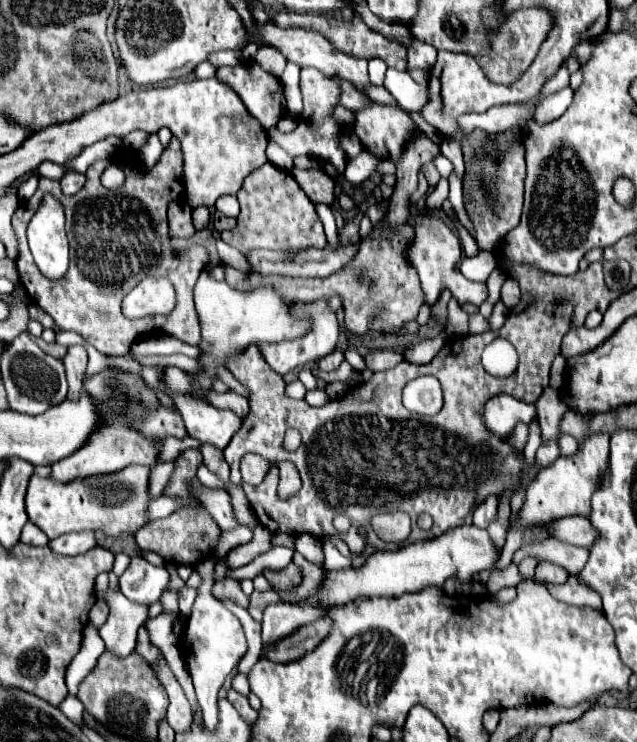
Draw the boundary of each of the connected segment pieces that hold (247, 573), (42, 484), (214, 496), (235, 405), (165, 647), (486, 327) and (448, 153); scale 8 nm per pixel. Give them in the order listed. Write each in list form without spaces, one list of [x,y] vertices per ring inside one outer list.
[[[272,547],[268,553],[262,553],[258,559],[254,559],[250,565],[242,567],[242,579],[246,577],[256,577],[258,573],[262,573],[266,567],[268,569],[282,569],[286,567],[294,557],[292,549],[286,547]]]
[[[130,465],[108,475],[94,475],[82,481],[58,483],[50,477],[32,475],[26,493],[28,519],[40,527],[48,539],[72,531],[102,531],[108,537],[134,535],[140,525],[148,523],[148,475],[150,467]]]
[[[196,477],[188,481],[188,489],[196,499],[200,499],[200,503],[208,509],[208,513],[214,517],[214,521],[218,523],[218,527],[222,531],[232,531],[238,527],[234,513],[232,513],[230,497],[226,491],[200,485],[200,481]]]
[[[201,390],[199,392],[205,395],[208,402],[214,407],[230,409],[242,419],[246,418],[249,413],[250,407],[247,398],[234,391],[218,393],[213,390]]]
[[[160,613],[158,617],[150,619],[146,623],[148,631],[150,631],[150,637],[154,641],[154,645],[158,645],[164,655],[166,655],[166,661],[170,661],[170,669],[176,677],[176,681],[182,685],[184,693],[186,693],[186,699],[190,701],[190,707],[192,707],[192,715],[196,719],[198,725],[202,725],[202,711],[198,709],[198,701],[196,701],[196,693],[194,693],[194,687],[192,687],[192,681],[190,681],[190,673],[186,669],[186,663],[184,663],[184,657],[182,657],[182,649],[180,649],[180,643],[178,643],[178,637],[172,633],[172,625],[174,625],[174,619],[176,619],[176,613]]]
[[[474,313],[470,317],[470,333],[486,333],[486,331],[490,331],[490,323],[480,313]]]
[[[446,138],[441,144],[441,153],[446,158],[452,161],[454,169],[460,177],[463,178],[465,174],[465,164],[461,151],[460,141],[455,138]]]

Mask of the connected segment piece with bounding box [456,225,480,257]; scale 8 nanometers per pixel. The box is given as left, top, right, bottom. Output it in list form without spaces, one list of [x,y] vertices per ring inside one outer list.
[[[456,225],[456,229],[458,229],[458,235],[460,235],[460,241],[462,241],[462,247],[464,247],[464,255],[466,257],[476,257],[478,255],[478,245],[476,245],[476,241],[468,235],[468,231],[462,227],[462,225]]]

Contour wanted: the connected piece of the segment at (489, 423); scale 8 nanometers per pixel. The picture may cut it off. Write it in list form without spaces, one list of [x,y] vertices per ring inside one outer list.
[[[510,395],[492,397],[486,403],[486,411],[484,411],[486,427],[500,437],[512,433],[514,425],[518,423],[530,425],[534,417],[536,417],[536,405],[528,405]]]

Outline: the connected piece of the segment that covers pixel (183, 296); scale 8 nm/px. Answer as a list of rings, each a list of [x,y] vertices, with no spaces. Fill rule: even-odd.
[[[172,139],[170,147],[162,153],[158,163],[150,171],[136,167],[128,169],[128,179],[120,189],[106,189],[100,183],[100,175],[108,161],[96,161],[88,167],[88,181],[74,197],[64,197],[60,183],[40,177],[40,185],[32,199],[24,201],[14,213],[14,229],[20,245],[18,271],[20,283],[34,299],[34,303],[46,311],[56,325],[66,331],[80,333],[90,345],[104,355],[126,355],[138,335],[150,333],[150,329],[164,331],[188,345],[202,341],[198,313],[192,301],[192,289],[200,271],[208,265],[208,251],[200,245],[192,245],[186,251],[174,251],[168,235],[167,210],[169,202],[181,199],[184,193],[182,149],[178,139]],[[54,193],[66,213],[66,233],[70,241],[70,267],[62,279],[46,279],[42,273],[34,273],[32,253],[26,243],[26,227],[36,213],[42,195]],[[148,271],[170,279],[178,293],[178,303],[170,315],[158,315],[156,319],[126,319],[120,313],[122,297],[126,289],[120,289],[124,277]]]

